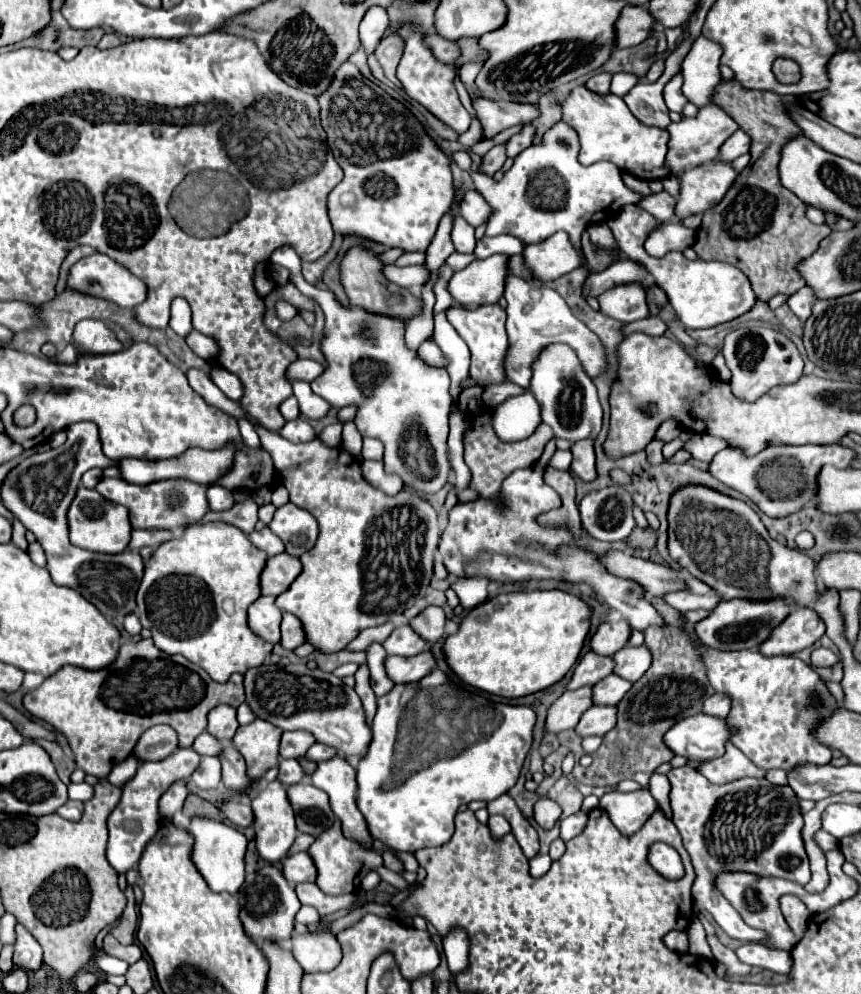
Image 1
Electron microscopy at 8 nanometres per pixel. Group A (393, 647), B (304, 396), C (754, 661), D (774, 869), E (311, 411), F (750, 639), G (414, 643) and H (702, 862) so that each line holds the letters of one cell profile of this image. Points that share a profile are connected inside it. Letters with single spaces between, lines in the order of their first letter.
A G
B E
C
D H
F

